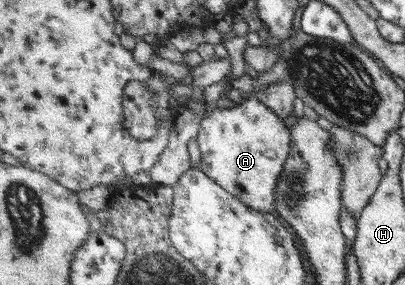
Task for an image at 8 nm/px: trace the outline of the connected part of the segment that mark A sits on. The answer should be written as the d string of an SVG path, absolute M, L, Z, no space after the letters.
M254 98L238 100L232 108L211 108L211 112L203 113L196 138L202 154L199 168L250 208L274 212L278 178L284 171L293 142L292 128L268 105Z

